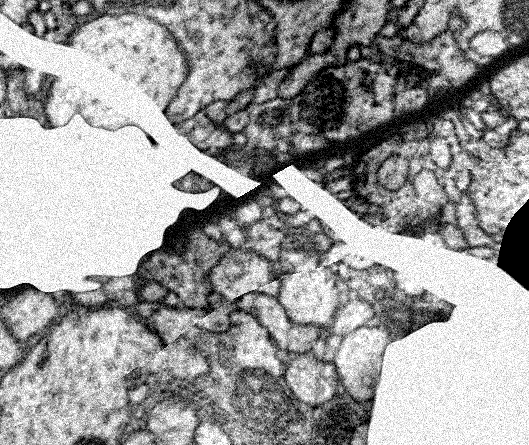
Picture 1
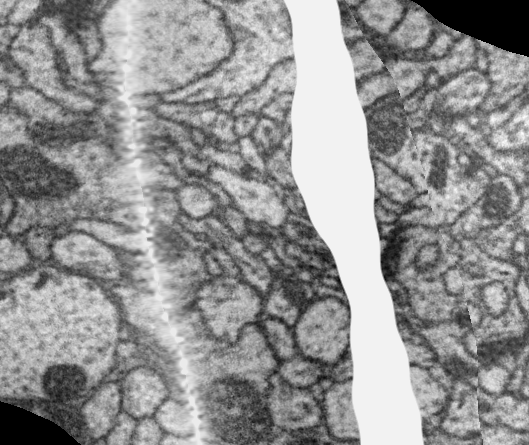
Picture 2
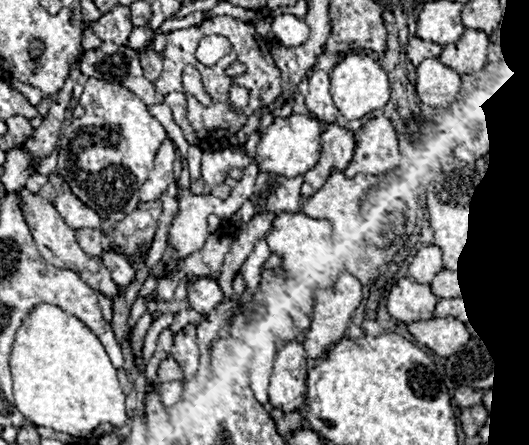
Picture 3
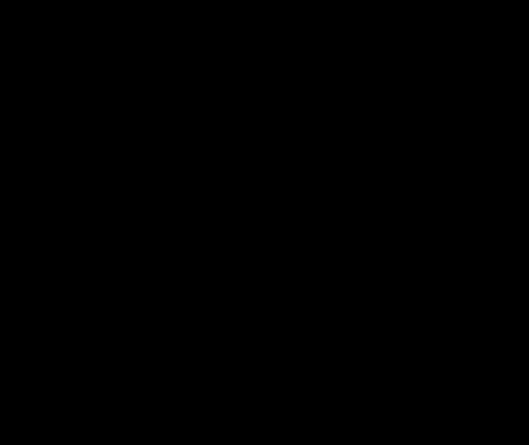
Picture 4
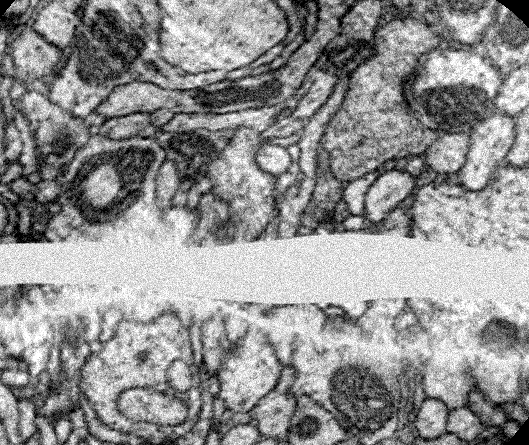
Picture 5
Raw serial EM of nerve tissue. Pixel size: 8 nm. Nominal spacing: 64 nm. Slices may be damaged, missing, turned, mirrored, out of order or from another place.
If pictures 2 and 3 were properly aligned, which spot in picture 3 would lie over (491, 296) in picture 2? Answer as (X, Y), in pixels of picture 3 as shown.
(208, 54)

